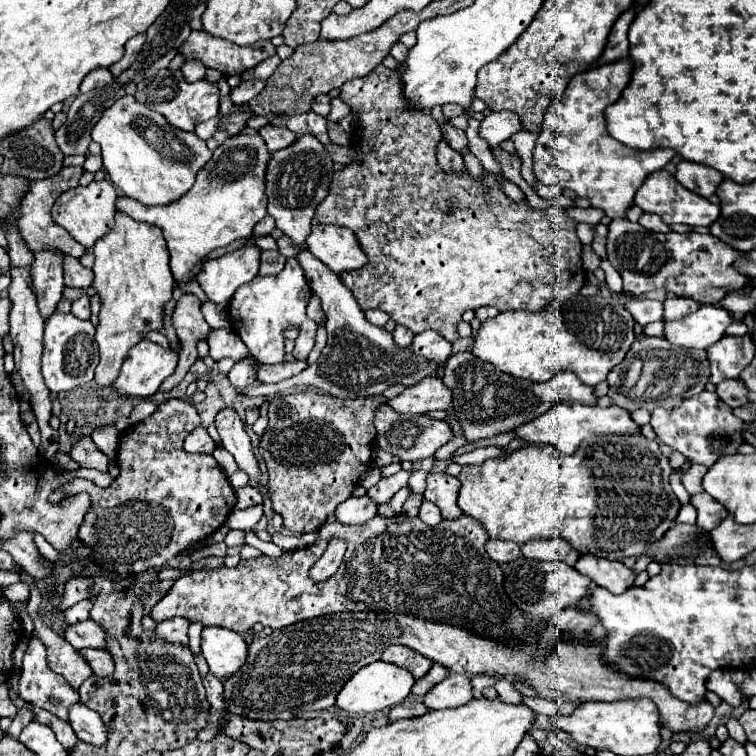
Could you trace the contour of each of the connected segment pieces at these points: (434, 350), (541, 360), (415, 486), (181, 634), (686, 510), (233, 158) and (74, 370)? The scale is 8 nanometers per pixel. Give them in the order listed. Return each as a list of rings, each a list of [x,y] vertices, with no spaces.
[[[432,329],[418,333],[414,337],[412,349],[414,349],[414,353],[418,353],[418,355],[430,359],[430,361],[438,361],[440,365],[444,365],[446,359],[452,355],[450,341],[446,341],[440,333],[436,333]]]
[[[604,285],[598,287],[594,295],[580,295],[578,299],[554,299],[542,311],[502,311],[492,319],[486,319],[478,333],[474,335],[472,353],[486,363],[492,363],[498,371],[508,375],[530,379],[530,381],[548,381],[560,371],[572,371],[582,383],[598,385],[606,381],[606,375],[622,363],[630,345],[634,343],[634,319],[624,307],[624,295],[606,295],[610,293]]]
[[[423,470],[419,471],[413,471],[412,475],[409,478],[408,484],[410,489],[419,495],[423,495],[423,492],[426,488],[426,478],[427,478],[428,472],[425,472]]]
[[[172,617],[162,623],[158,623],[156,631],[160,637],[166,637],[168,641],[178,641],[178,643],[188,643],[188,621],[184,617]]]
[[[688,503],[688,505],[682,505],[678,517],[674,523],[696,523],[696,513],[694,513],[694,507]]]
[[[238,135],[224,141],[196,177],[192,189],[178,201],[162,207],[146,207],[130,197],[118,197],[116,207],[138,221],[146,221],[162,227],[164,239],[170,251],[170,267],[176,285],[188,283],[190,269],[202,261],[212,249],[226,247],[236,239],[252,235],[254,225],[266,217],[266,193],[264,175],[272,153],[260,135]]]
[[[54,311],[46,319],[44,329],[44,353],[42,353],[42,377],[52,393],[70,391],[94,379],[94,369],[98,365],[98,345],[94,341],[94,325],[90,321],[76,319],[72,313]]]

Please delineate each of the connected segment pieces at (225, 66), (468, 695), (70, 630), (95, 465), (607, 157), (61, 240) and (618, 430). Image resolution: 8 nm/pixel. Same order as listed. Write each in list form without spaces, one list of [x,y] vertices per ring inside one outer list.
[[[192,31],[180,47],[186,59],[198,59],[222,75],[240,75],[276,53],[270,41],[258,41],[254,47],[238,47],[226,39],[210,37],[206,31]]]
[[[450,673],[446,681],[434,685],[424,695],[424,705],[428,709],[450,709],[466,705],[466,701],[472,699],[472,685],[466,675]]]
[[[86,619],[82,623],[76,623],[76,625],[70,625],[64,629],[64,639],[74,647],[74,649],[86,649],[86,647],[92,647],[92,649],[106,649],[106,641],[104,641],[104,633],[102,629]]]
[[[80,437],[80,441],[70,449],[70,457],[78,461],[80,467],[90,467],[96,471],[108,471],[106,455],[100,455],[98,449],[92,445],[90,437]]]
[[[624,57],[574,75],[566,91],[546,109],[534,147],[534,175],[538,181],[572,189],[578,197],[588,197],[592,207],[602,207],[608,217],[624,217],[644,179],[664,169],[676,157],[674,149],[630,149],[608,135],[604,109],[620,99],[632,77],[632,69],[632,57]]]
[[[64,167],[58,175],[32,183],[30,193],[26,195],[26,201],[24,201],[22,207],[20,207],[20,213],[22,213],[22,215],[18,217],[18,221],[14,221],[14,225],[16,225],[16,229],[18,229],[20,237],[22,237],[22,241],[28,245],[30,251],[38,251],[38,249],[44,249],[44,247],[58,247],[58,249],[62,249],[64,253],[68,253],[68,255],[72,255],[72,257],[76,257],[76,259],[80,259],[80,257],[86,253],[86,247],[78,245],[78,241],[74,241],[74,239],[72,239],[60,225],[56,225],[56,223],[52,221],[52,217],[50,217],[50,209],[52,209],[54,201],[56,201],[64,191],[68,191],[70,187],[78,187],[78,179],[80,179],[82,173],[84,173],[82,167]]]
[[[576,401],[570,403],[558,403],[552,409],[548,409],[544,415],[522,423],[520,427],[512,429],[514,437],[524,439],[526,443],[552,443],[560,453],[572,455],[578,445],[594,435],[640,435],[638,425],[630,419],[630,413],[622,407],[590,407],[590,405],[580,405]]]

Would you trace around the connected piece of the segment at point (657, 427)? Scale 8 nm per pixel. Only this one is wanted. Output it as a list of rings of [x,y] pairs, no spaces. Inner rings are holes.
[[[708,391],[684,399],[674,409],[656,407],[652,411],[650,425],[662,443],[680,451],[686,459],[690,459],[690,463],[702,463],[706,467],[712,467],[720,455],[736,453],[744,443],[742,421],[732,415],[732,409],[728,405],[722,405],[722,401],[718,401],[718,397]]]

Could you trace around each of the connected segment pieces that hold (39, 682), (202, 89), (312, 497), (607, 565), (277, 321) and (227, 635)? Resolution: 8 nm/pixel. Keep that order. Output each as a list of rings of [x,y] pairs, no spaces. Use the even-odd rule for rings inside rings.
[[[30,637],[30,641],[28,641],[28,649],[24,653],[24,661],[22,661],[22,669],[20,669],[18,693],[24,701],[30,701],[32,705],[38,705],[38,707],[54,713],[62,721],[68,721],[68,709],[74,703],[78,703],[78,691],[72,689],[70,685],[66,685],[66,681],[62,681],[62,677],[58,677],[58,673],[50,671],[50,667],[46,665],[46,647],[38,637]]]
[[[160,69],[152,79],[146,79],[142,83],[136,85],[136,95],[134,99],[146,107],[150,107],[152,111],[160,113],[166,117],[166,121],[170,125],[174,125],[176,129],[182,131],[194,131],[194,127],[202,121],[208,121],[212,117],[218,115],[218,103],[220,103],[220,93],[216,83],[210,83],[206,79],[188,83],[182,75],[182,71],[172,71],[168,73],[168,69]]]
[[[298,391],[270,399],[268,427],[260,439],[260,455],[268,467],[268,495],[272,509],[284,517],[284,527],[294,533],[308,533],[326,523],[326,517],[352,495],[352,489],[360,481],[362,473],[370,467],[372,443],[376,439],[374,413],[380,401],[374,397],[336,399],[314,391]]]
[[[582,553],[574,567],[582,575],[590,577],[596,585],[606,587],[612,593],[624,593],[634,583],[634,575],[624,563],[602,559],[594,553]]]
[[[288,259],[286,267],[272,277],[254,277],[250,285],[242,285],[238,293],[234,293],[230,301],[230,325],[240,335],[244,345],[248,347],[250,355],[256,357],[260,363],[276,365],[284,357],[284,337],[282,331],[288,325],[298,325],[298,359],[306,359],[310,349],[314,347],[316,335],[316,321],[306,317],[306,305],[312,297],[308,281],[304,277],[302,267],[296,259]]]
[[[204,627],[200,647],[202,647],[202,655],[208,661],[210,671],[218,679],[236,673],[246,661],[246,643],[242,635],[230,629]]]

